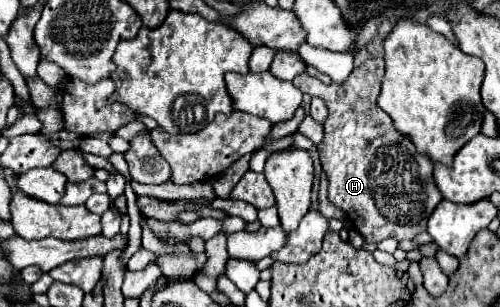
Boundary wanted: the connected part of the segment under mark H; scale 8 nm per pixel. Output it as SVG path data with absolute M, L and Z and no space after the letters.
M373 58L355 68L343 84L323 84L305 72L293 84L301 92L323 98L329 110L323 122L325 136L317 146L329 180L329 202L347 214L353 228L367 242L381 242L385 238L401 242L427 230L427 220L443 196L433 180L433 162L419 154L411 140L399 134L391 118L377 106L383 74L385 62Z

